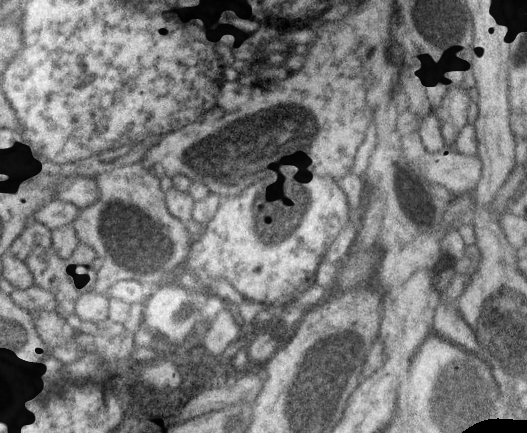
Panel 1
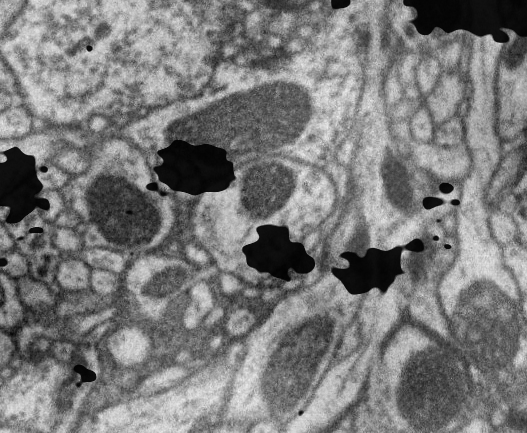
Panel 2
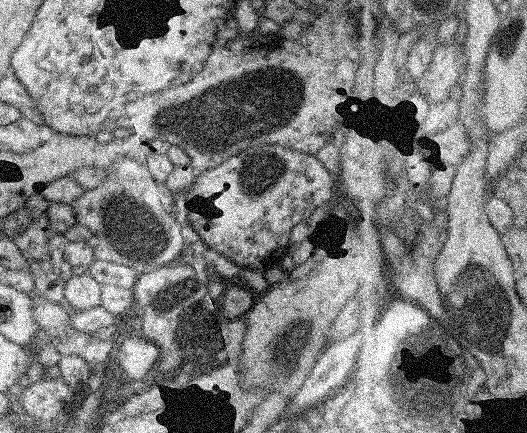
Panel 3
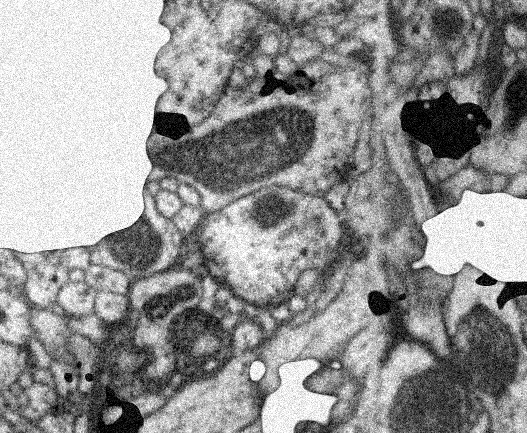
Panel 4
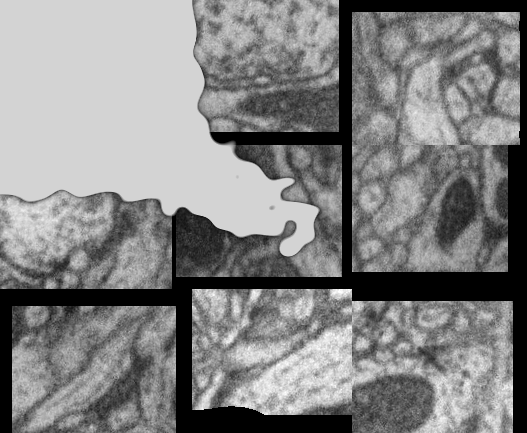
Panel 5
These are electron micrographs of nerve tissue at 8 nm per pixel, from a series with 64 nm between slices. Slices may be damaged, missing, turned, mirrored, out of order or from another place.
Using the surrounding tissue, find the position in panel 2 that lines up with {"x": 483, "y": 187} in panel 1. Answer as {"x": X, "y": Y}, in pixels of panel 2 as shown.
{"x": 468, "y": 182}

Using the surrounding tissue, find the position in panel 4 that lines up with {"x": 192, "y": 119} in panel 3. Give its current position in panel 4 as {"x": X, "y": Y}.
{"x": 202, "y": 156}

